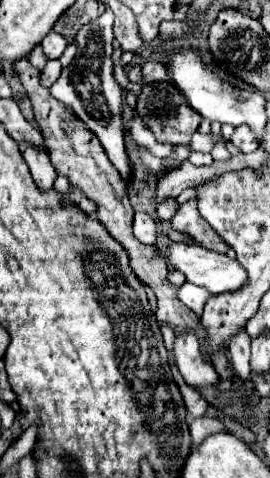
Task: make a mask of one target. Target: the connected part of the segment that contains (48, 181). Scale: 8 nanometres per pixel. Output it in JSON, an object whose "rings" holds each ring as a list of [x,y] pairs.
{"rings":[[[27,144],[21,146],[21,154],[31,170],[31,176],[35,180],[35,184],[39,186],[39,190],[47,192],[49,188],[53,188],[53,182],[57,178],[57,172],[53,168],[53,164],[49,162],[47,152],[39,152],[39,148],[31,148]]]}

